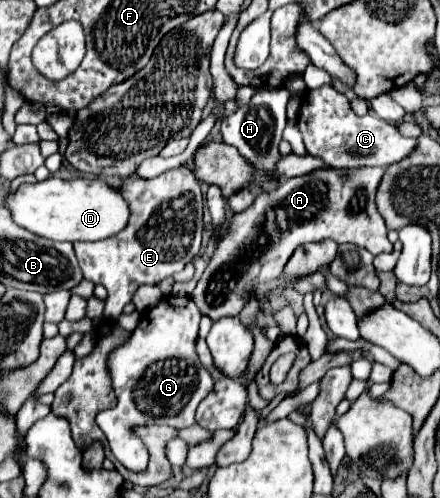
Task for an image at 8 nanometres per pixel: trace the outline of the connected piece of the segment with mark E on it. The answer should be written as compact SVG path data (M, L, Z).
M184 165L154 179L126 179L120 191L130 203L130 223L126 231L114 239L74 243L84 279L102 283L108 289L104 315L112 321L122 315L124 305L132 301L140 285L158 285L162 279L182 271L184 265L198 255L204 231L200 183Z

